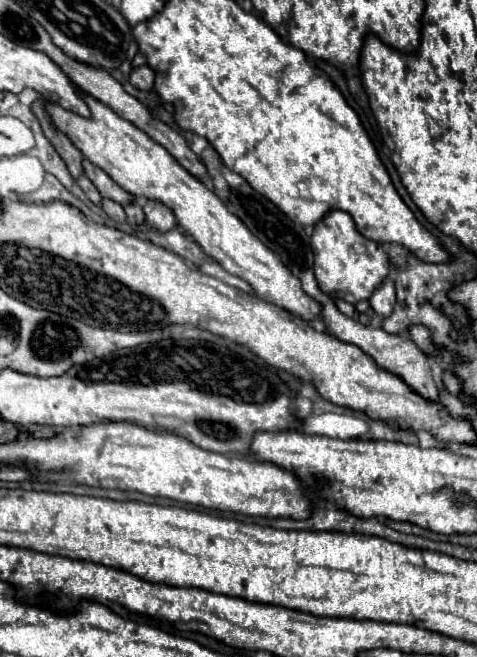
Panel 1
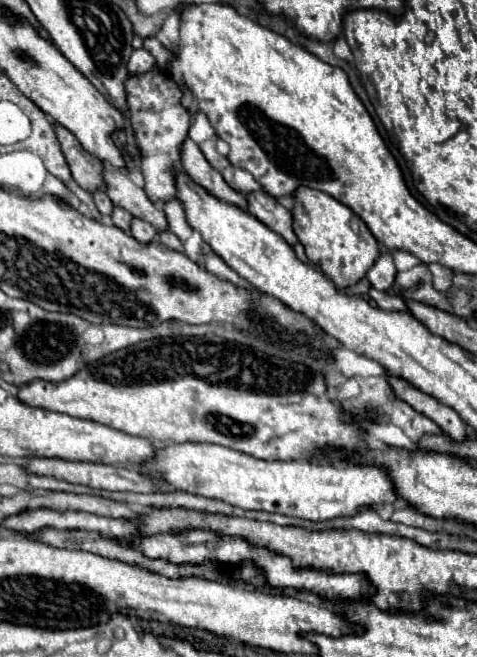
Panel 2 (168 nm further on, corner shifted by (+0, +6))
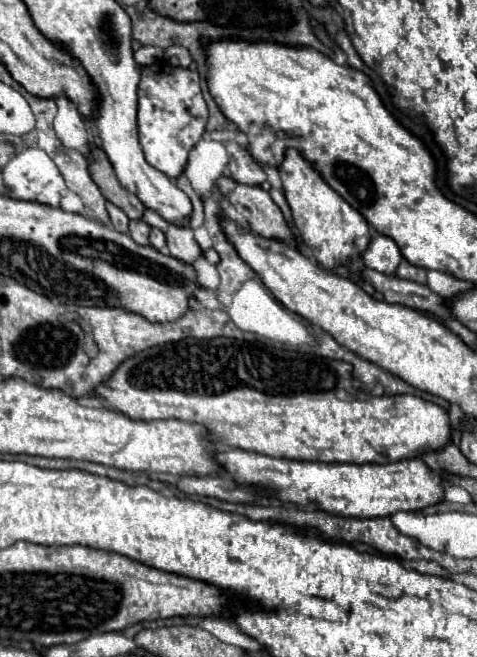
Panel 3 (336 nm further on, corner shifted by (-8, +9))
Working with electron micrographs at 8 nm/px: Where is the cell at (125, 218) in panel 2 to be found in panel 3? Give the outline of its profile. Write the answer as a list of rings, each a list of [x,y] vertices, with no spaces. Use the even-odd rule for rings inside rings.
[[[131,220],[129,222],[129,236],[137,244],[149,244],[149,226],[143,220]]]

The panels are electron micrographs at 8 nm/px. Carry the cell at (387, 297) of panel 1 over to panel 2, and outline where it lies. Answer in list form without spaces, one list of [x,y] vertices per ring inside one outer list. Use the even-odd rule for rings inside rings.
[[[381,253],[373,263],[373,267],[367,271],[367,279],[375,289],[387,291],[395,281],[395,273],[397,269],[393,265],[393,257],[389,253]]]

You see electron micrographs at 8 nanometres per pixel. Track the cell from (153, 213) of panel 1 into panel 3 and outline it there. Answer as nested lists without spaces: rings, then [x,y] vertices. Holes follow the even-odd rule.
[[[167,62],[145,66],[137,94],[139,142],[145,160],[171,180],[177,180],[185,170],[189,152],[201,140],[207,124],[207,104],[201,94],[199,74],[189,68],[173,68]]]

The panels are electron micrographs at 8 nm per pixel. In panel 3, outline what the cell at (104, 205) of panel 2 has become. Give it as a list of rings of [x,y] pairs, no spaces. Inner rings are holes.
[[[107,202],[107,212],[109,212],[109,216],[111,216],[113,228],[119,230],[119,232],[127,232],[127,224],[129,224],[127,214],[125,214],[121,208],[117,208],[115,204],[111,204],[111,202]]]

